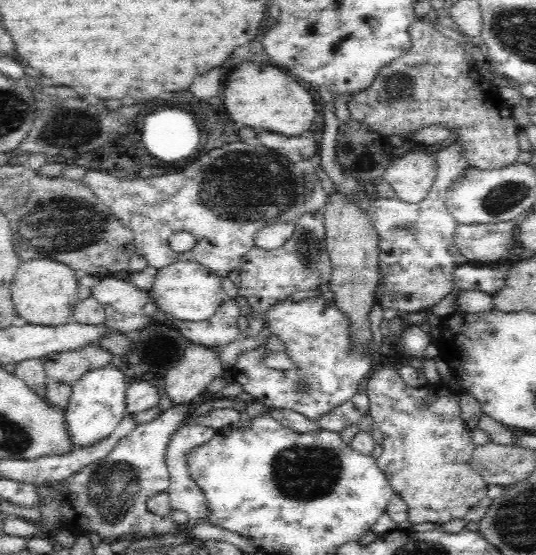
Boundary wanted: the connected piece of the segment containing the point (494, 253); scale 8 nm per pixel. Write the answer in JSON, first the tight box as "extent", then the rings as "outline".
{"extent":[454,223,518,262],"outline":[[[503,223],[501,225],[462,225],[456,228],[454,243],[459,248],[460,253],[469,261],[473,262],[497,262],[506,258],[509,249],[515,246],[514,230],[518,224]]]}

